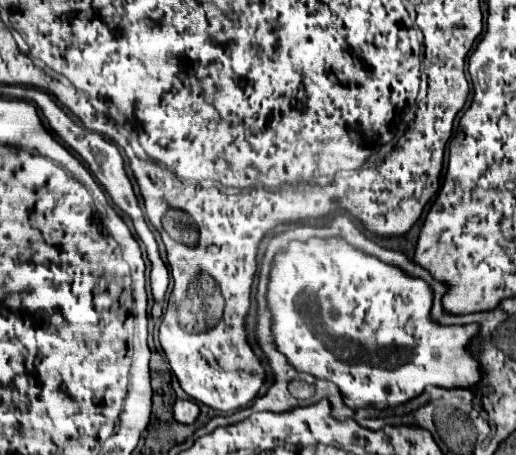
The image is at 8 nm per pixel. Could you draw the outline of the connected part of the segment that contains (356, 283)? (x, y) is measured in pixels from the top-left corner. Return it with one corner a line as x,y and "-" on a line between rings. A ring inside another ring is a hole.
340,237
329,238
327,240
310,238
299,246
299,242
291,242
289,250
279,252
273,262
271,262
271,272
269,272
269,292
267,292
267,306
271,312
271,336
273,336
273,344
275,348
287,358
287,362
297,370
297,372
305,372
315,376
317,380
329,380
333,382
341,396
345,406
359,410
359,408
387,408
387,406
399,406
409,402
411,398
419,396
427,386
439,386
439,388
473,388
481,378
481,364
477,360
477,352
471,350
471,344
479,338
479,326
477,324
465,324
465,326
441,326
437,322
433,322
431,318
431,306
433,306
433,290
429,288
427,282
423,282
421,278
413,278
407,272
403,272
397,266
385,264
375,256
369,256
365,252
359,252
357,248
350,246
344,239
-
297,260
305,260
303,268
297,270

